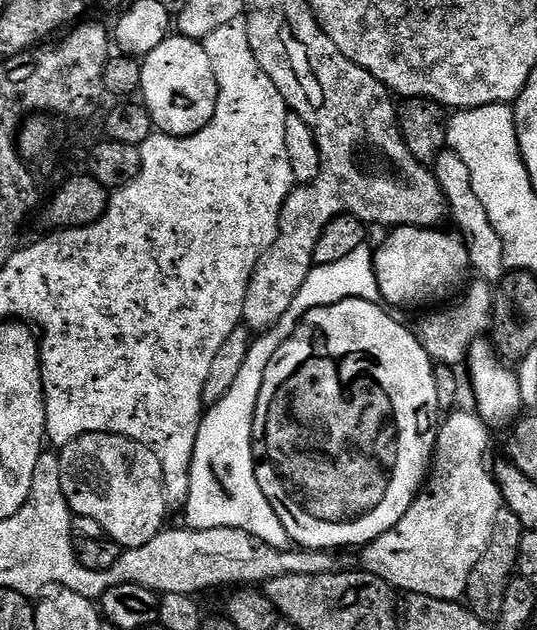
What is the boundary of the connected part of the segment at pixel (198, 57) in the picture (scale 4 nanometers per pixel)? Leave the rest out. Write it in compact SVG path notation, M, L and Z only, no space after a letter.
M168 36L142 59L142 64L141 101L151 113L151 119L158 133L184 138L201 132L201 128L205 128L209 120L213 120L219 95L219 78L213 72L213 60L209 60L209 52L205 52L202 41L182 36Z

